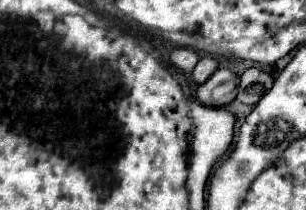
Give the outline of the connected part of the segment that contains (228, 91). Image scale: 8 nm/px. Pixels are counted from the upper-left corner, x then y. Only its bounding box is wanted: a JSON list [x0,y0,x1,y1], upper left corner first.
[197,68,239,106]

